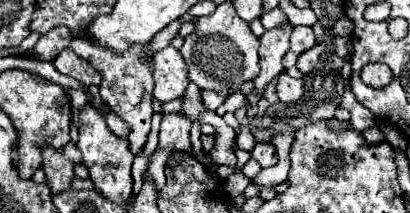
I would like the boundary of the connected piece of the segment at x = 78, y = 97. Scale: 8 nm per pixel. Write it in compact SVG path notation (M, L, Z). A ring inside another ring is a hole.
M82 89L69 91L68 96L73 109L80 110L85 104L88 103L87 94Z

